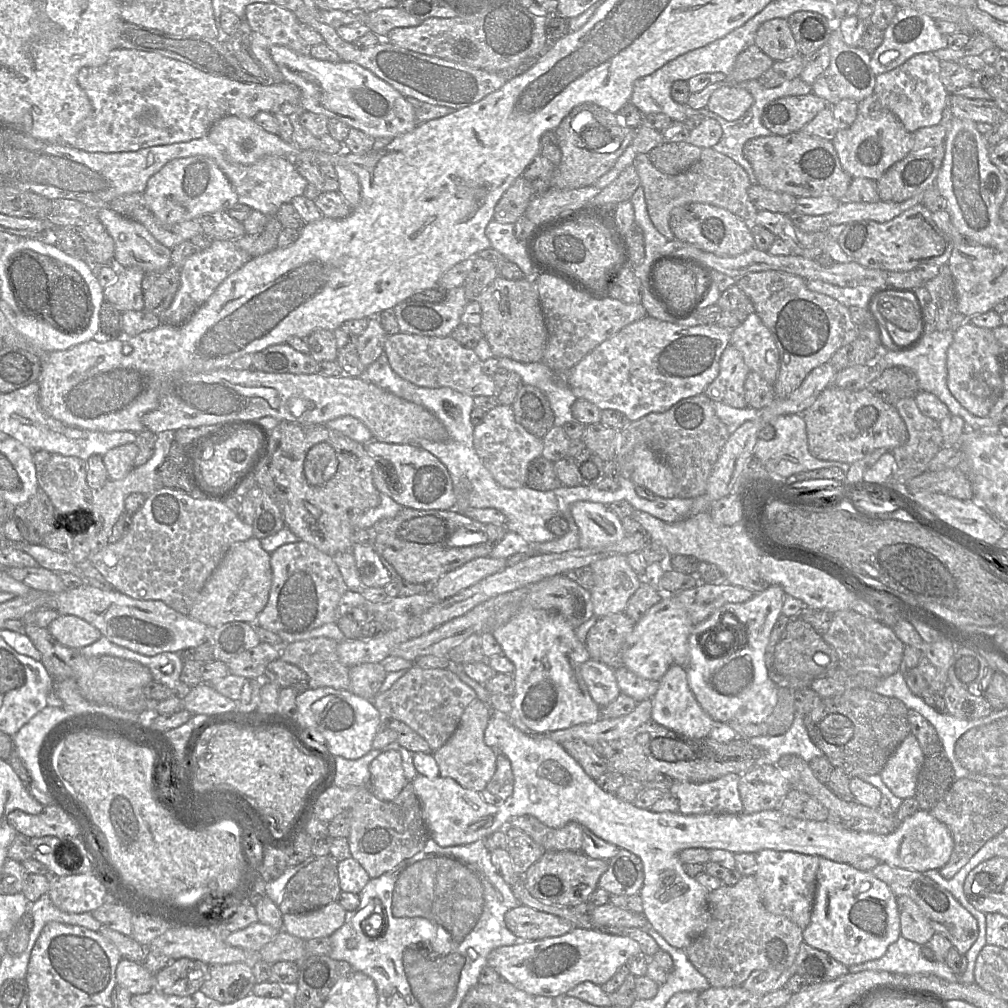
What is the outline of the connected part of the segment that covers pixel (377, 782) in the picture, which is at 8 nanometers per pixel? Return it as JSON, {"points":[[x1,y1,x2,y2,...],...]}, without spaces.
{"points":[[390,750,377,756,369,766,369,790,381,801,395,799,407,783,399,752]]}

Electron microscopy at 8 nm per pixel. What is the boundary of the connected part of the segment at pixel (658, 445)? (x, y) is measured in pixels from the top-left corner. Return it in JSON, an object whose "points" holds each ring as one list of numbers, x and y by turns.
{"points":[[704,393,684,398,663,413,649,413,646,416,630,421,617,432,614,460,620,468,620,475,630,480,633,472,633,452,635,447,647,446,671,469,676,480,676,497,695,498,705,493,711,470,717,461,730,433,726,425,718,418,711,401]]}

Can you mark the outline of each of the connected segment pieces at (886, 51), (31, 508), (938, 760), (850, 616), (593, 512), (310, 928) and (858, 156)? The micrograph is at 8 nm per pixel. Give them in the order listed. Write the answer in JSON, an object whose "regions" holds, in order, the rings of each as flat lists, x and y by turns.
{"regions":[[[898,8,891,23,884,30,882,44,871,54,871,68,877,76,895,69,916,54,934,53,946,48,946,36,937,29,935,20,930,16,914,9]],[[38,489,34,496,32,496,28,501,25,503,16,506,14,511,14,520,17,524,18,530,23,537,23,541,39,545,42,543,43,539,53,531,59,528,59,522,62,524,69,524,71,522,65,522,62,516,55,513,55,509,47,496,47,494,42,490]],[[944,754,925,757,918,773,915,792,919,809,930,811,955,780,953,765]],[[849,609,834,613,823,639,835,650,839,667,848,674,867,672,878,678,887,678,899,671,905,645,896,636,893,628,867,618]],[[576,501,570,510,579,529,581,549,608,546,625,537,620,519,608,505]],[[337,902,300,913,283,914,283,930,303,940,329,937,345,922,346,910]],[[882,108,869,115,858,115,851,126,838,130,831,141,843,170,852,178,879,179,894,163,906,157,912,148,909,133,889,110]]]}

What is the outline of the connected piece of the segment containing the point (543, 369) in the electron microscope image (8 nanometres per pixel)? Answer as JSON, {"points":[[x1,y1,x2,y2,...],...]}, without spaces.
{"points":[[506,357,498,358,498,366,518,374,522,384,535,386,546,395,554,413,555,426,563,427,564,424,574,420,571,407,577,398,566,383,566,373,555,373,542,362,522,363]]}

